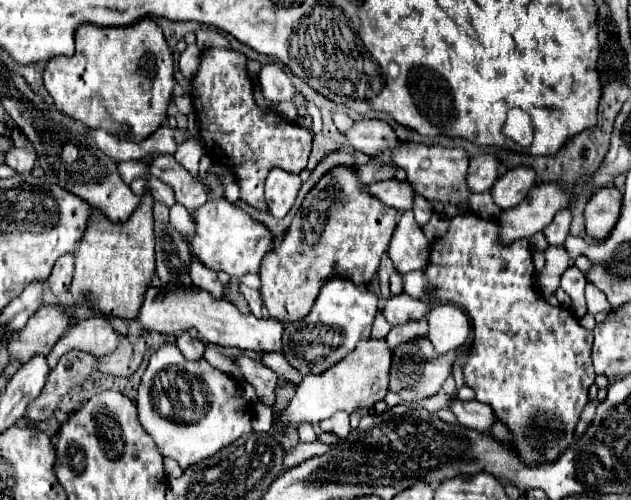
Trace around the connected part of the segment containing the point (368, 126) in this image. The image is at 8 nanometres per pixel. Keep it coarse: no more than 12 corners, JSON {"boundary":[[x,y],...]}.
{"boundary":[[359,120],[343,132],[351,146],[369,156],[399,146],[381,120]]}

